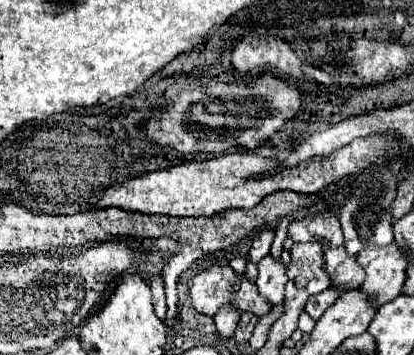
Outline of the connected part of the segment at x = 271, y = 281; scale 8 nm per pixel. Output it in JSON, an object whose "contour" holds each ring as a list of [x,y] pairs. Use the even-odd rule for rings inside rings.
{"contour":[[[267,255],[259,265],[259,279],[255,281],[261,297],[265,297],[273,307],[277,307],[279,303],[283,303],[283,293],[285,293],[285,283],[287,283],[287,275],[285,275],[285,267],[281,265],[281,261],[275,261],[271,255]]]}

